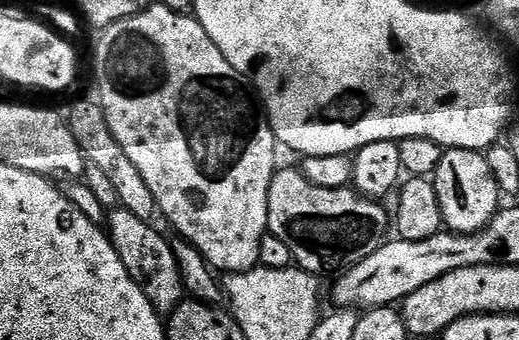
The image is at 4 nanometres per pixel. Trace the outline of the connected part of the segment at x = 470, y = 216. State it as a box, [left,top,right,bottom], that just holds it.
[432,148,503,234]

